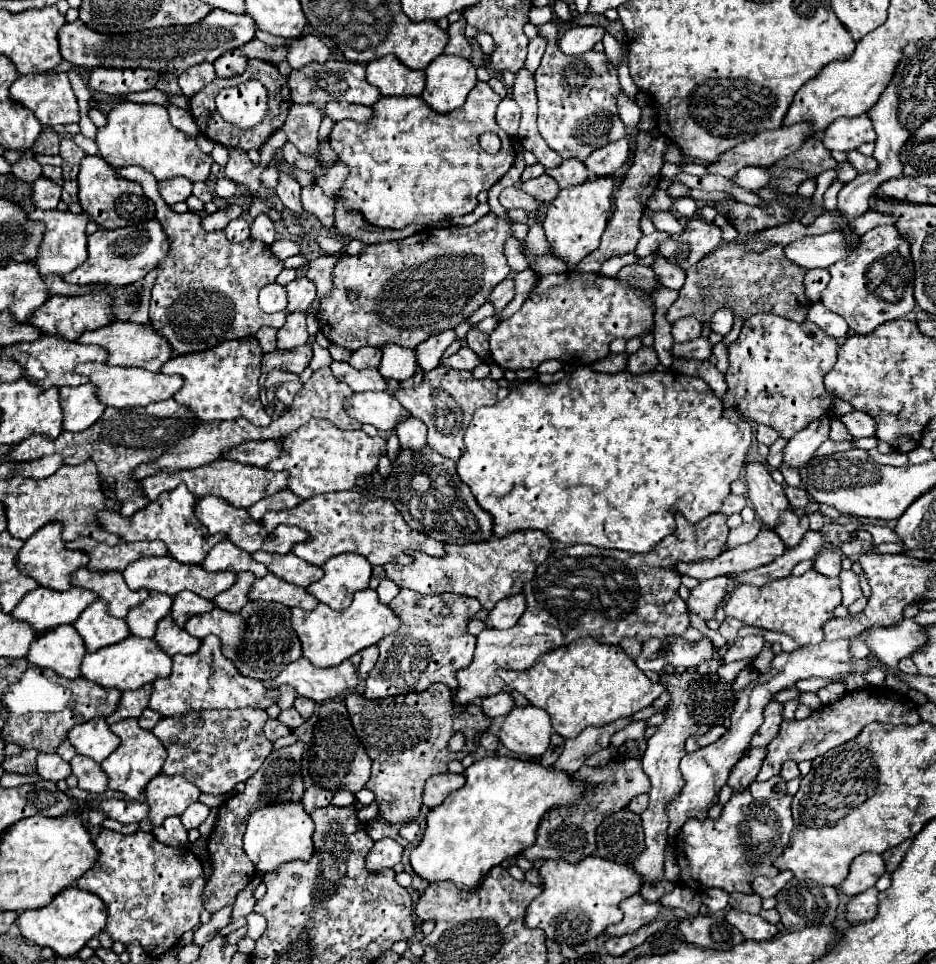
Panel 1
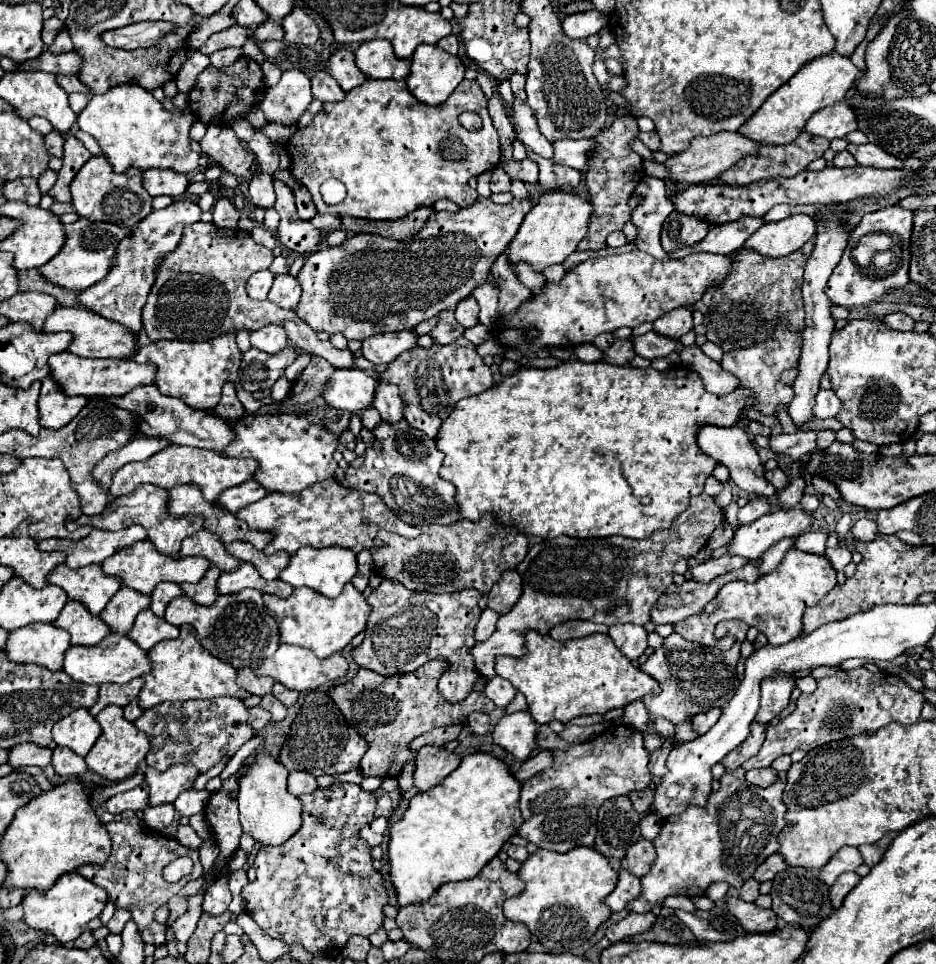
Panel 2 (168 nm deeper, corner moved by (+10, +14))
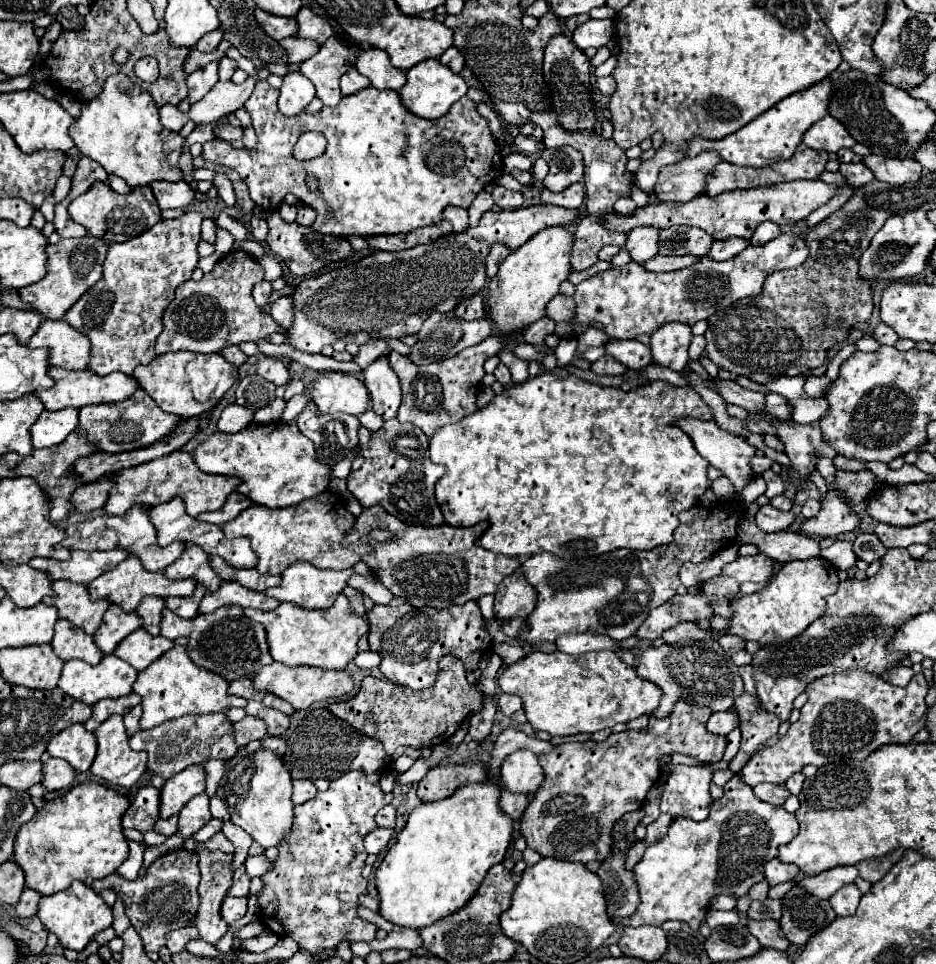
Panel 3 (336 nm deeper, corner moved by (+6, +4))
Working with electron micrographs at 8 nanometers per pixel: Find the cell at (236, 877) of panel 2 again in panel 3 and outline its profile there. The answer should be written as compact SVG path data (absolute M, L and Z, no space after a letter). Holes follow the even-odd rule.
M240 866L236 872L234 872L234 878L232 878L232 886L228 890L228 894L232 896L248 896L248 890L250 890L250 876L244 874L244 866Z

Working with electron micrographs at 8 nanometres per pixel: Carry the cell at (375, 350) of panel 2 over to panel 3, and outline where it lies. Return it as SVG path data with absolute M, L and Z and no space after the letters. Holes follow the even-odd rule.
M370 340L368 344L360 346L354 360L358 362L360 368L368 368L368 364L372 364L372 360L378 360L380 356L388 356L388 354L390 354L390 346L386 340Z

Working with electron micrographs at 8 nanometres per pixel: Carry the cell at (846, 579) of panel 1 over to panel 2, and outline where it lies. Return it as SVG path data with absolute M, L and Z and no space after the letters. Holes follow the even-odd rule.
M834 546L834 548L826 548L826 558L832 562L832 566L836 570L842 570L850 560L852 560L852 552L846 546Z

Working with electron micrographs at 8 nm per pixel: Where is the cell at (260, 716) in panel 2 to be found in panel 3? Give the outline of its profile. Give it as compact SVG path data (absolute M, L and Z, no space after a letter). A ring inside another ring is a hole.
M246 716L234 724L234 736L240 746L246 746L250 740L264 740L266 738L266 724L260 718Z

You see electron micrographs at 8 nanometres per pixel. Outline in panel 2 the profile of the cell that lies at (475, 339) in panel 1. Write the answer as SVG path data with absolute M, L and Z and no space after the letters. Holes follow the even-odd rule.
M468 296L456 306L456 318L464 328L472 328L478 324L478 302Z

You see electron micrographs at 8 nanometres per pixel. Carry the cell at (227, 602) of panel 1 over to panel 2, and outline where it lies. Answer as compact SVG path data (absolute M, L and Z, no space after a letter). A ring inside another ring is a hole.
M210 566L200 582L184 584L180 588L182 588L184 596L188 596L192 602L196 602L200 606L208 606L210 602L214 602L214 598L218 598L218 594L216 594L216 578L218 576L220 576L220 570L216 566Z

